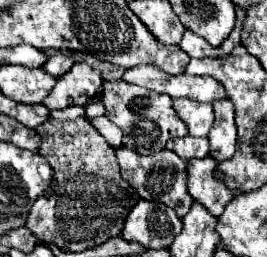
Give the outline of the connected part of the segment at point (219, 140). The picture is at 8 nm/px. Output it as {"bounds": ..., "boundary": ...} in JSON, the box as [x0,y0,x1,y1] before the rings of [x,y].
{"bounds":[208,100,236,162],"boundary":[[[230,100],[214,102],[214,126],[208,132],[210,142],[210,156],[216,162],[232,158],[236,150],[236,124],[234,124],[234,106]]]}

